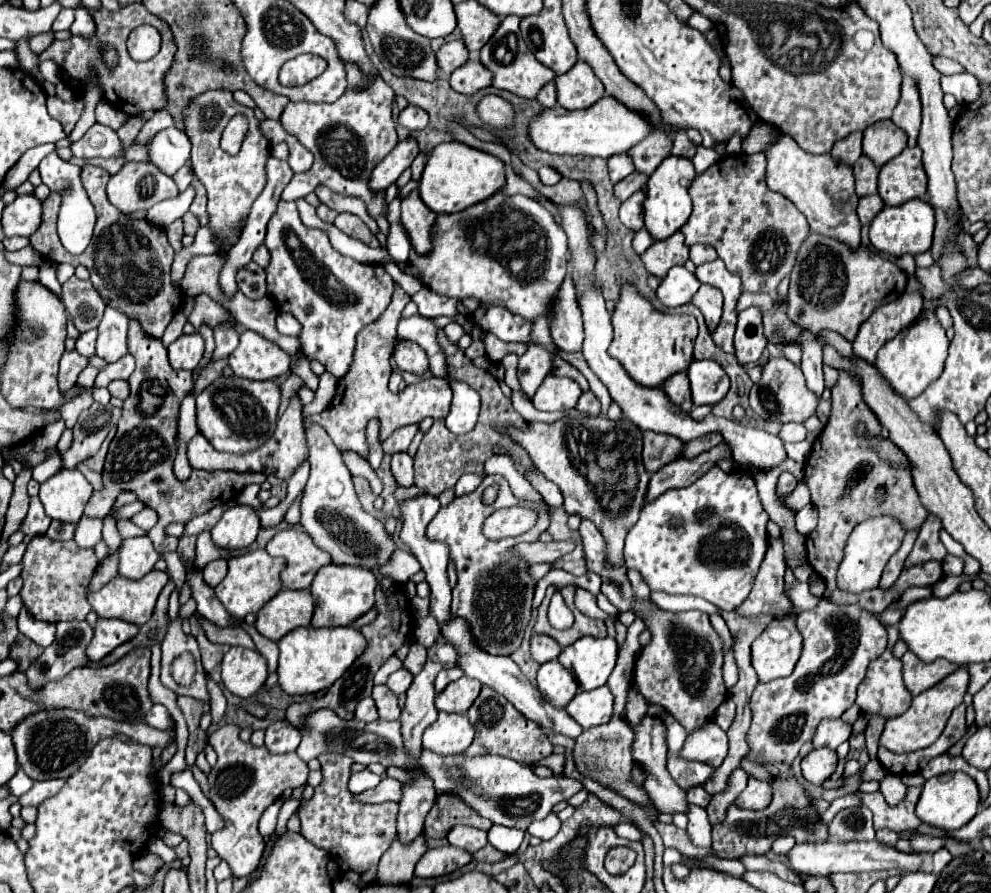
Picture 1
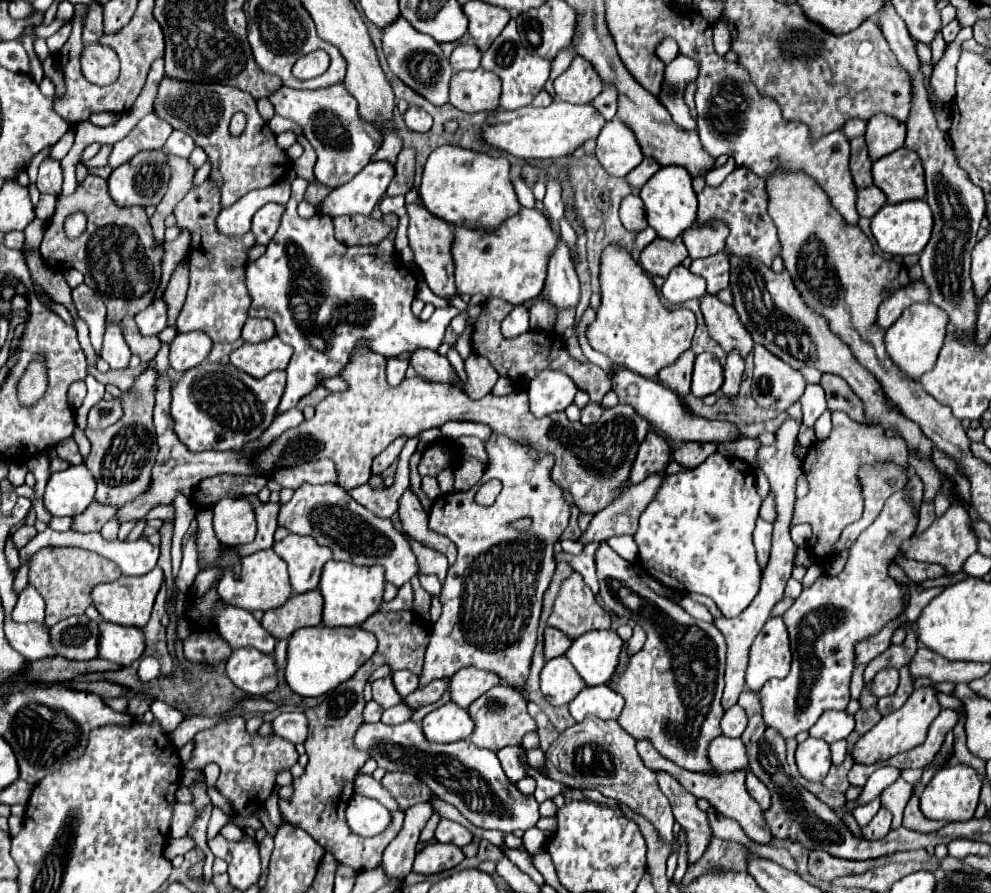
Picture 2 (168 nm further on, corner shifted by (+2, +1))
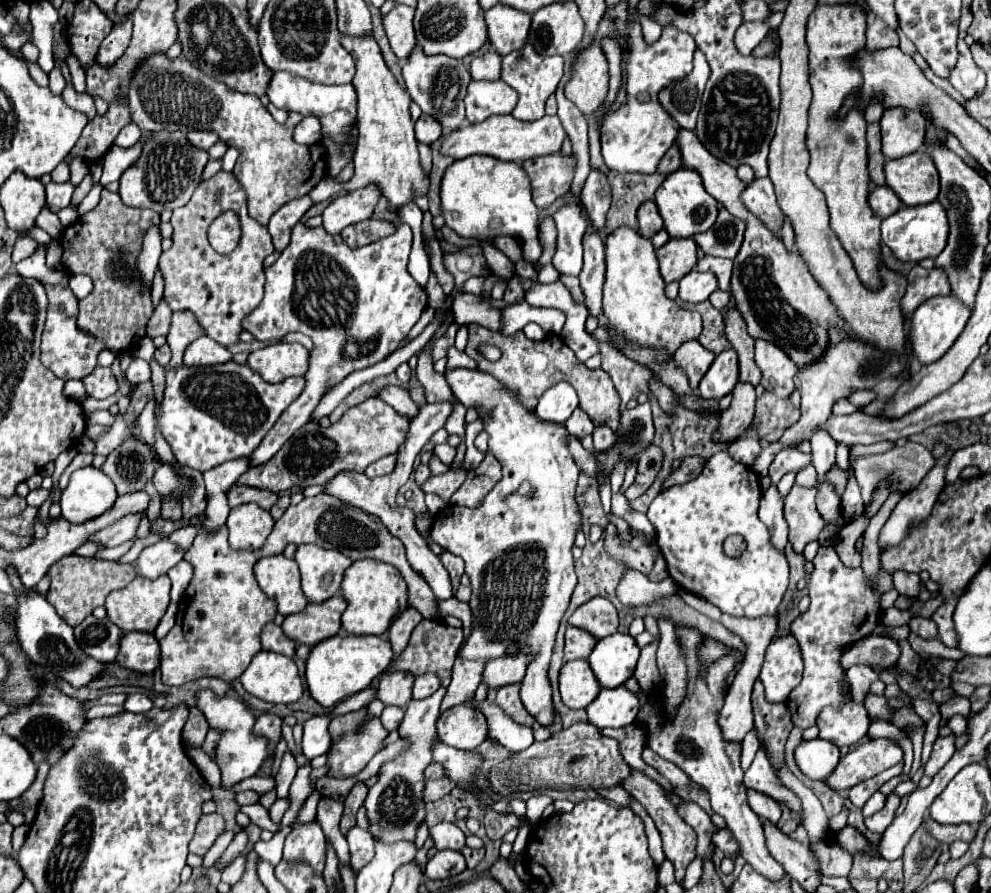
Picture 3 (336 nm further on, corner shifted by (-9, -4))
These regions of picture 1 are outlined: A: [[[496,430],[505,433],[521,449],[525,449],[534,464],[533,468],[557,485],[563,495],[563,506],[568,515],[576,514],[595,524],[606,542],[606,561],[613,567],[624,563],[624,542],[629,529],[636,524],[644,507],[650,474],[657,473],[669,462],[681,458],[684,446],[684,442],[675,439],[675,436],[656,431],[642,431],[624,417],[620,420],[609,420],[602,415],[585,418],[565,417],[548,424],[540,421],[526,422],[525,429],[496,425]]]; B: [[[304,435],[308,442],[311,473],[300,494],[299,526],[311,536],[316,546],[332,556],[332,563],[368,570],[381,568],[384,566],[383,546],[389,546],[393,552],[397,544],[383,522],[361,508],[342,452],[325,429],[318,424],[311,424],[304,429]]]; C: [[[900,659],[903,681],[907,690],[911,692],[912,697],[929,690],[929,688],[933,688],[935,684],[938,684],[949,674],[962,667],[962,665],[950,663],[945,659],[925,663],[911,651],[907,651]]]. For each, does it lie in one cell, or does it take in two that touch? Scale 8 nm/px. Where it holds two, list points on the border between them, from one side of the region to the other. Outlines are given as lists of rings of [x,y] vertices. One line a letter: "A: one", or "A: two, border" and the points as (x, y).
A: two, border (643, 431), (641, 461), (650, 473)
B: one
C: one

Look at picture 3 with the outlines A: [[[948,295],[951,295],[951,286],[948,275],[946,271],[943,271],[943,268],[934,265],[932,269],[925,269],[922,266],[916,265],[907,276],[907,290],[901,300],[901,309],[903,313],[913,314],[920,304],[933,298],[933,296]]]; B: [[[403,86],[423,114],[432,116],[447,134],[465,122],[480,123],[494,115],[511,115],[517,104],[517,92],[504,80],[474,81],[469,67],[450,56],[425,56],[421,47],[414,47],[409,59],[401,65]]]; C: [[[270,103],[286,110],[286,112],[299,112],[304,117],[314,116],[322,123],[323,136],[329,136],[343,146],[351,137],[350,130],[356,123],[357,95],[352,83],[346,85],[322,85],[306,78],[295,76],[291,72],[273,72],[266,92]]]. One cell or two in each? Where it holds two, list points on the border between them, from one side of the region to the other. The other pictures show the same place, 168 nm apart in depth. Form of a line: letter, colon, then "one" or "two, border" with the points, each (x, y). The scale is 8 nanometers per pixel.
A: one
B: two, border (471, 79), (463, 99), (466, 121)
C: one

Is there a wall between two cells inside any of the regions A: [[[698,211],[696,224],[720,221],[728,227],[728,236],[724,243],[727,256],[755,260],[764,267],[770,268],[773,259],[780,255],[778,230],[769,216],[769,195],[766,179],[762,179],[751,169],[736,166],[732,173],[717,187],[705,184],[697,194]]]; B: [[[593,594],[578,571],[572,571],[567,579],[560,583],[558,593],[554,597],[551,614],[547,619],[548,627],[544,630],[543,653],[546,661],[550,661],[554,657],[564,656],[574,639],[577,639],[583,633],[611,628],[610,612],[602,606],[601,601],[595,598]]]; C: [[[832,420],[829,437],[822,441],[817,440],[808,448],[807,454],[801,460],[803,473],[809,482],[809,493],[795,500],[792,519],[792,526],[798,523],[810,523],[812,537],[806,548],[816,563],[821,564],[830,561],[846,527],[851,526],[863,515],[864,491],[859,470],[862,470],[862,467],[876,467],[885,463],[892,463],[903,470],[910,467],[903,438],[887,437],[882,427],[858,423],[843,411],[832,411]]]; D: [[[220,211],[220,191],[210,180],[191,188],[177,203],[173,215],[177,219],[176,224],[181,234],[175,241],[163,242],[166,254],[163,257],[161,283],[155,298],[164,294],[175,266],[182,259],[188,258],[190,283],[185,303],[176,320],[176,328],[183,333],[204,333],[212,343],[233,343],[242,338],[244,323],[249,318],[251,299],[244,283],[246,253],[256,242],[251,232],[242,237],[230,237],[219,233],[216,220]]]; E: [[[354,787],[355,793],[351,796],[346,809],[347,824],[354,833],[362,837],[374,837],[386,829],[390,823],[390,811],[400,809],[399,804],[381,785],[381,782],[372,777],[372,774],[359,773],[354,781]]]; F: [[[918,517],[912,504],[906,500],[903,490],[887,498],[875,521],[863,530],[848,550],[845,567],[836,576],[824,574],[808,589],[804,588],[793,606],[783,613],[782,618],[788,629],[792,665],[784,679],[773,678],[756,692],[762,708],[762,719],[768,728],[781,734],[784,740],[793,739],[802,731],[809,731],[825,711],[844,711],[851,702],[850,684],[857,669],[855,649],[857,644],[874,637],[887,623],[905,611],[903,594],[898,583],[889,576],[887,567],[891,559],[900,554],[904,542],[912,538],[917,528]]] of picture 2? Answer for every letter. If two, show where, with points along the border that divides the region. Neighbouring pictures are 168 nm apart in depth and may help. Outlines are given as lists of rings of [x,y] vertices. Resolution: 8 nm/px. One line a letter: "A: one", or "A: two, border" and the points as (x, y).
A: one
B: two, border (548, 627), (556, 628), (571, 642)
C: one
D: two, border (180, 230), (186, 228), (190, 232), (188, 257)
E: two, border (355, 793), (358, 792), (373, 797), (389, 812)
F: one

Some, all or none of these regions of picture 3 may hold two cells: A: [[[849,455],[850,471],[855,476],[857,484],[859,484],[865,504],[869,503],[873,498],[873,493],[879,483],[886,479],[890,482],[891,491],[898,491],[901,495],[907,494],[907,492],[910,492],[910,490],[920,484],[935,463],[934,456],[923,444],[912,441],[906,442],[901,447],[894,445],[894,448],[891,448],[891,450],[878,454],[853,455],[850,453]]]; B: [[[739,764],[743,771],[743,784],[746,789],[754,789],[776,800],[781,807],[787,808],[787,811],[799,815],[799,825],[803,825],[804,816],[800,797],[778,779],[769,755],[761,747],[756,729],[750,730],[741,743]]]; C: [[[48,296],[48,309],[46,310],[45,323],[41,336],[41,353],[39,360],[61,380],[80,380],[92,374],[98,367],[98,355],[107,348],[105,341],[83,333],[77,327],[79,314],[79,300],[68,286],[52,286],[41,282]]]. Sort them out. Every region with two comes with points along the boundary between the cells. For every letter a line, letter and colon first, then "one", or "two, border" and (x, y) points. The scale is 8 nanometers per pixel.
A: one
B: two, border (761, 748), (755, 753), (745, 772)
C: one

